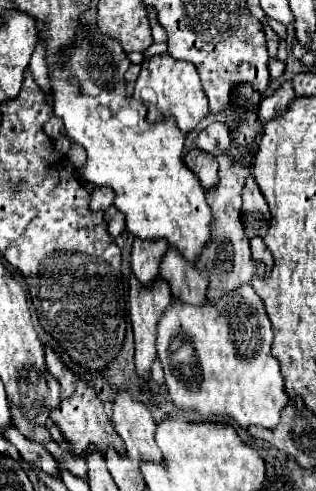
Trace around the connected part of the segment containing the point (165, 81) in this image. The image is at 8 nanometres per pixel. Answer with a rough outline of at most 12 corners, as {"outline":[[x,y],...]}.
{"outline":[[143,60],[133,98],[183,134],[209,112],[195,66]]}

